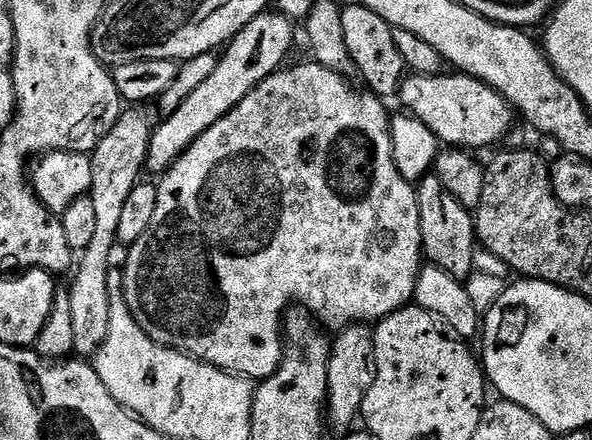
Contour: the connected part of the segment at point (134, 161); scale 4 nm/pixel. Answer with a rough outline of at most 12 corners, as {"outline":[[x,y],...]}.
{"outline":[[140,106],[92,158],[96,232],[70,284],[74,353],[95,357],[110,330],[108,269],[118,221],[154,131]]}

